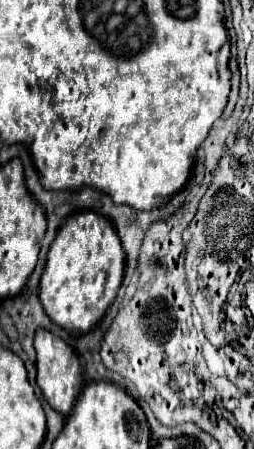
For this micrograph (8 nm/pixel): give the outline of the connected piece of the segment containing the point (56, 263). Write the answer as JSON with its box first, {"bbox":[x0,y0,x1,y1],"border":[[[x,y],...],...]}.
{"bbox":[40,211,124,331],"border":[[[80,211],[58,229],[40,279],[40,301],[46,315],[70,331],[90,331],[114,303],[124,275],[124,249],[114,225],[94,211]]]}

